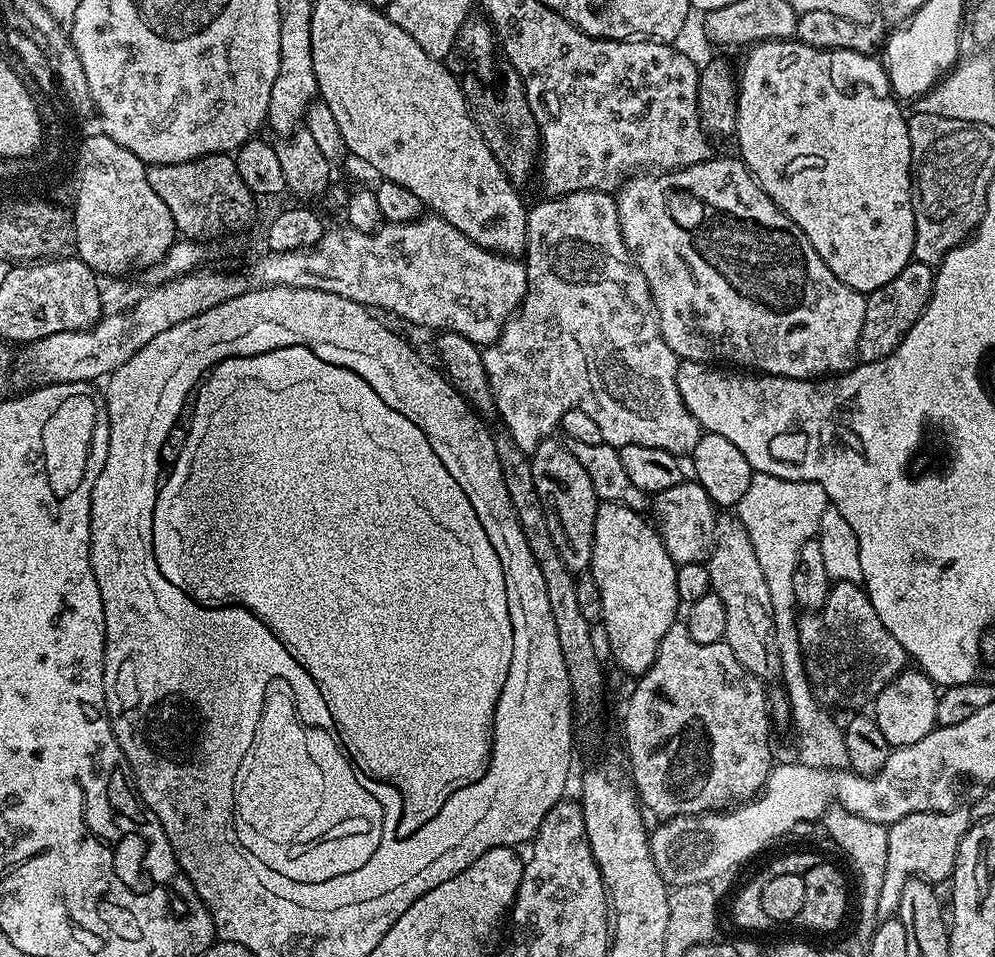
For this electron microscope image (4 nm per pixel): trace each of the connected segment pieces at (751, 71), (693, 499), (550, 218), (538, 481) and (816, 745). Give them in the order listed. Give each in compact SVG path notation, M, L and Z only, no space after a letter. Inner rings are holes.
M764 40L760 44L753 44L747 49L748 57L744 65L738 68L738 87L736 89L736 126L734 137L740 147L739 159L743 160L752 177L760 184L760 189L772 199L784 213L796 223L797 228L810 238L814 250L830 266L830 270L846 286L856 292L870 293L886 286L890 278L898 275L913 259L914 210L912 197L914 195L914 173L912 170L912 147L906 112L899 108L897 97L893 95L888 82L885 65L872 56L863 56L860 50L851 48L815 48L806 46L799 40Z
M685 479L683 484L655 493L650 508L651 511L656 511L654 524L659 531L660 541L666 546L670 558L677 566L707 561L712 542L716 538L718 512L706 490L695 479Z
M571 192L568 196L544 198L541 204L533 208L531 205L527 214L528 289L520 307L504 326L516 326L517 350L524 352L528 348L522 352L522 366L530 361L532 376L526 372L524 380L548 384L548 400L552 400L552 408L548 408L552 416L548 420L560 420L566 410L577 408L598 422L605 444L616 440L614 447L622 449L630 446L628 440L636 440L634 446L654 446L674 457L687 457L700 441L702 429L690 410L686 410L682 394L678 394L678 357L660 337L660 319L656 317L650 286L622 238L615 199L608 192ZM624 328L640 328L636 332L640 340L648 336L648 344L652 344L648 360L644 360L644 352L628 348L632 332L624 332Z
M549 438L530 454L534 490L542 502L546 522L550 526L550 538L554 538L558 558L566 564L573 574L589 571L594 550L594 518L598 503L594 486L590 483L590 474L582 470L582 464L574 454L570 454L563 439Z
M753 473L750 486L746 494L742 496L736 505L737 519L746 526L747 536L757 555L758 566L761 567L765 577L766 590L770 593L770 606L772 616L772 629L775 630L776 653L780 659L779 679L782 681L784 693L788 695L790 726L793 726L796 736L797 763L812 768L825 768L827 770L849 769L849 755L846 751L843 727L827 713L829 712L816 696L812 693L812 683L808 681L808 675L804 670L804 659L798 642L798 605L794 598L794 566L798 562L798 550L808 540L813 539L820 531L822 514L830 507L830 501L826 490L821 484L812 480L787 480L786 478L774 478L773 475Z

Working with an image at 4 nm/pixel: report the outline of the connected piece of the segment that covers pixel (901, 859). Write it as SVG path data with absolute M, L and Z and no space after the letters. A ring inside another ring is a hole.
M963 806L951 808L949 812L906 814L906 818L887 825L889 849L886 850L885 881L878 897L878 916L892 918L897 915L902 886L906 886L908 880L947 881L956 865L958 846L969 827L970 812Z

